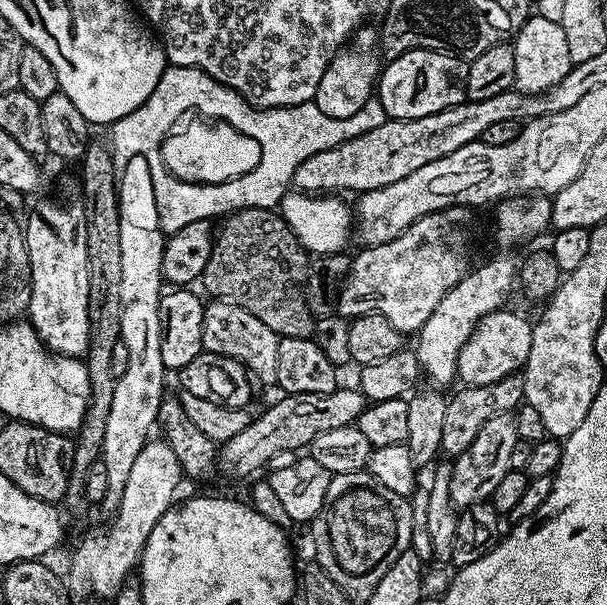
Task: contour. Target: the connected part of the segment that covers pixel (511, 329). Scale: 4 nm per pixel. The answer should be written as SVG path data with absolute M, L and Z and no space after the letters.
M500 310L485 314L478 326L469 334L465 346L461 346L461 354L457 354L456 377L468 388L473 386L489 386L493 382L501 382L501 378L516 375L527 363L529 346L533 346L532 321L526 320L519 312Z

